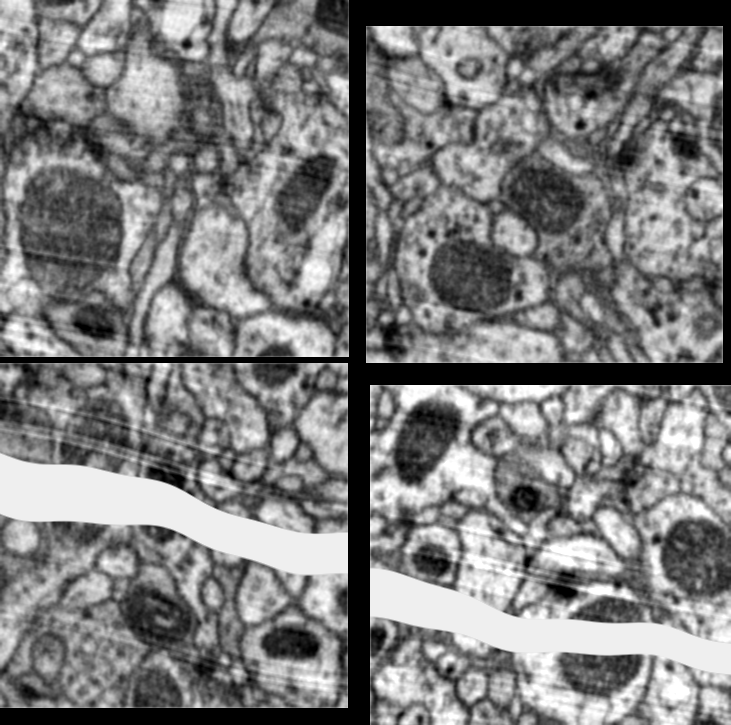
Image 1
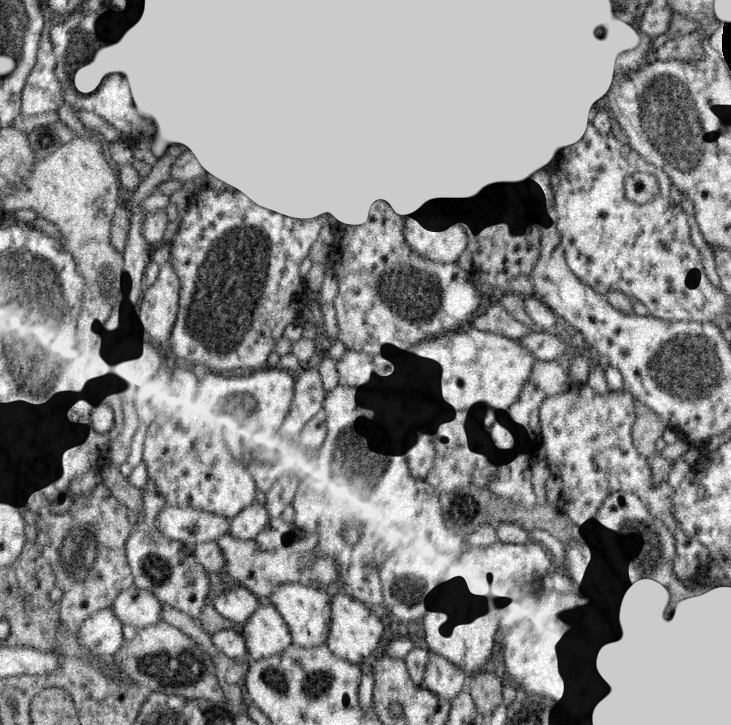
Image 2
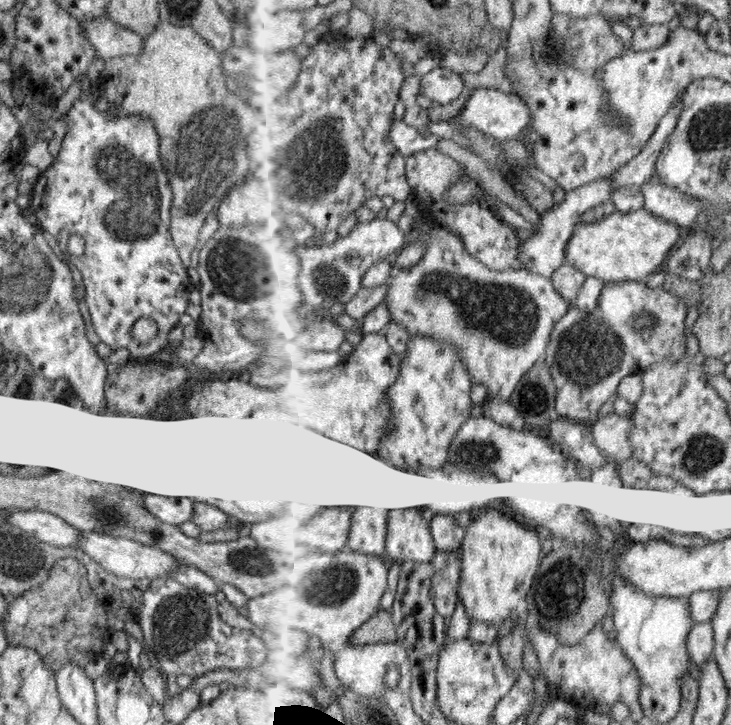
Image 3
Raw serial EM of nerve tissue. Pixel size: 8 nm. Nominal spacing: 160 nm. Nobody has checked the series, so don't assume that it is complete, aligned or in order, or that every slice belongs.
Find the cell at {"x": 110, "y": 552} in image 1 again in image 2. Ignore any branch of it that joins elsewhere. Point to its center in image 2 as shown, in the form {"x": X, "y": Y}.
{"x": 139, "y": 609}

